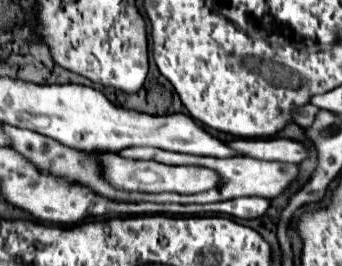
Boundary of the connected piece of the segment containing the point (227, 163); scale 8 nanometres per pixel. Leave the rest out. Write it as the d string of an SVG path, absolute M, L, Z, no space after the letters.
M187 154L187 164L195 164L195 166L205 166L205 168L211 168L219 174L219 186L207 190L207 192L201 192L197 194L191 194L191 196L185 196L185 194L175 194L175 198L171 198L171 202L154 202L154 203L178 203L178 204L207 204L214 202L223 202L225 200L231 200L243 196L263 196L263 198L275 198L279 196L297 176L297 164L283 164L283 162L265 162L265 160L255 160L255 158L247 158L247 156L231 156L231 158L205 158L205 156L191 156Z

